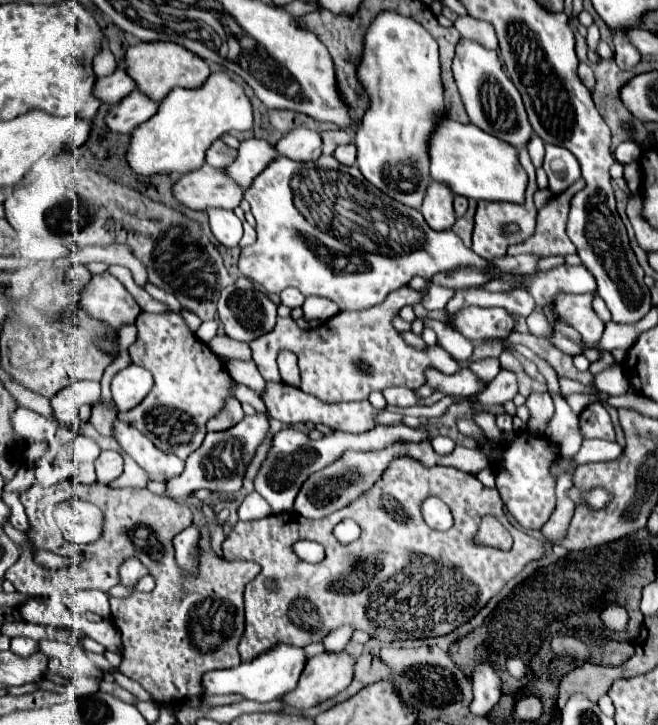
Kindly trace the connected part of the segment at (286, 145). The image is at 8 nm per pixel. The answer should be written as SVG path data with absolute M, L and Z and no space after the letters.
M297 127L283 135L277 143L277 151L293 161L315 161L321 157L321 135L317 131Z

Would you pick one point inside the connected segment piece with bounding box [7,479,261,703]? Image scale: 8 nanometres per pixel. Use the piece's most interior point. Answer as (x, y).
(205, 613)

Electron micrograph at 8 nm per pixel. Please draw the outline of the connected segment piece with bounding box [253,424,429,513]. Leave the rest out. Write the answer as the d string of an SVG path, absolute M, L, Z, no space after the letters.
M404 424L394 426L376 426L370 431L361 434L343 433L333 431L331 435L323 437L319 443L309 439L303 431L295 427L285 427L279 433L273 435L271 449L267 453L267 459L261 463L257 475L255 475L255 491L271 505L273 513L285 513L291 511L293 501L301 489L301 485L307 481L309 475L315 471L325 469L333 461L337 461L347 451L377 451L393 443L423 443L429 439L429 431L425 427L409 427Z

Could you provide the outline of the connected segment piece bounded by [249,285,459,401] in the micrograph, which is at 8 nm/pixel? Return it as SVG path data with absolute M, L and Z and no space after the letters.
M405 285L405 287L389 293L383 303L373 305L373 309L365 309L361 313L341 311L341 313L333 315L331 319L327 319L327 323L323 323L315 329L301 329L293 317L277 317L277 323L269 333L249 341L249 347L253 351L253 361L257 363L257 369L265 381L281 381L276 363L277 355L281 349L293 351L299 357L298 366L301 375L299 388L305 393L321 397L323 401L361 401L361 399L367 399L369 393L383 391L385 387L419 389L421 385L427 383L425 371L429 367L437 369L443 375L453 375L455 371L459 371L455 359L447 351L443 351L441 347L435 345L435 347L429 347L427 351L417 351L403 341L401 333L393 327L393 317L399 313L401 307L407 305L407 301L421 301L421 293Z

